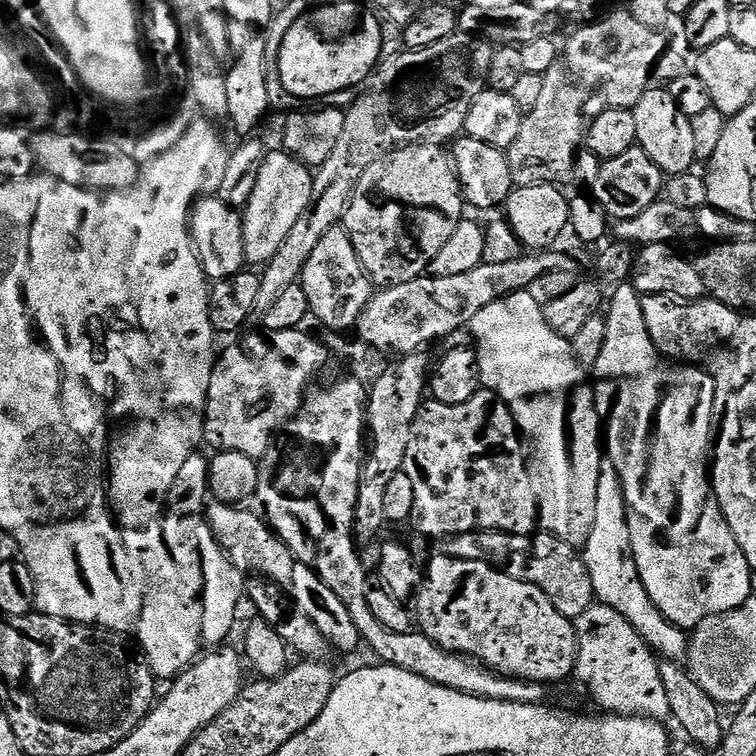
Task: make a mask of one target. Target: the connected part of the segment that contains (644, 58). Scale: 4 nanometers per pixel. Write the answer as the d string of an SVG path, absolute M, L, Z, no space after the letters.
M630 10L611 12L604 16L609 15L605 20L596 18L585 23L585 28L578 29L569 38L568 45L565 48L563 45L562 60L573 80L589 89L600 88L611 107L631 110L653 83L656 63L670 40L663 36L661 29L638 22Z

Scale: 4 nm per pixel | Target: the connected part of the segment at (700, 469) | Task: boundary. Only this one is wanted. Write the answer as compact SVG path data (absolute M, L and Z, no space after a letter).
M625 282L611 293L610 303L606 308L606 346L602 346L602 354L598 354L598 362L594 365L597 380L594 380L596 407L606 414L606 456L612 461L612 469L620 479L624 489L624 504L628 514L628 529L630 530L630 546L634 554L634 562L638 566L638 574L642 578L642 586L646 586L646 594L658 606L661 614L685 630L695 630L708 616L720 616L723 612L732 612L742 606L753 595L752 576L754 569L746 562L746 554L742 554L742 546L734 538L730 526L720 509L720 503L712 493L710 479L710 449L714 444L714 413L716 412L716 383L711 376L699 366L689 366L684 362L673 362L657 352L650 334L646 330L646 318L642 314L641 293L637 292L631 283Z

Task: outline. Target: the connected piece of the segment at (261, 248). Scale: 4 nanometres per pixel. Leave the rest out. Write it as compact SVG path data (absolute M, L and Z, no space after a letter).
M277 150L265 155L262 170L258 170L254 194L250 194L250 202L242 209L246 261L249 265L263 266L270 258L274 258L274 254L278 254L278 246L282 246L286 234L290 234L290 229L310 206L313 175L309 165L303 164L289 152Z

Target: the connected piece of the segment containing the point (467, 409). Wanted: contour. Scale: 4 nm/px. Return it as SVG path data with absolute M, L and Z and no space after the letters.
M478 391L470 402L462 402L458 406L446 406L429 399L412 423L402 475L410 478L410 486L414 486L410 527L420 536L447 538L467 532L506 532L509 536L531 536L537 531L540 507L532 491L522 433L516 426L508 403L494 392Z

